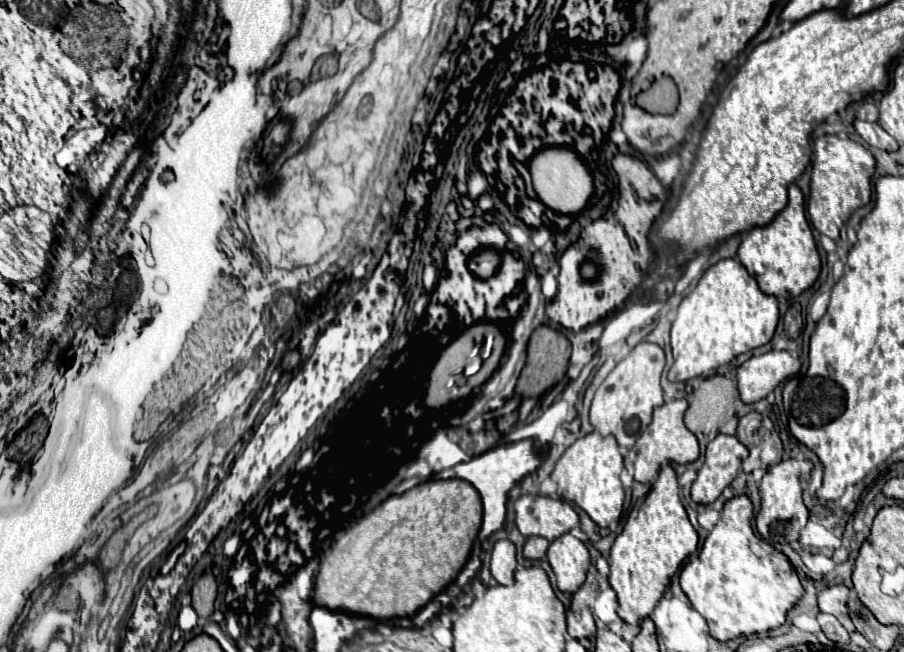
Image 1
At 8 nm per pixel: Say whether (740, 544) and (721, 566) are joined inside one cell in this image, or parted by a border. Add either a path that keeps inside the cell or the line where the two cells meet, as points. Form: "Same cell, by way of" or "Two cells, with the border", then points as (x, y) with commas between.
Same cell, by way of (728, 553), (718, 564)

